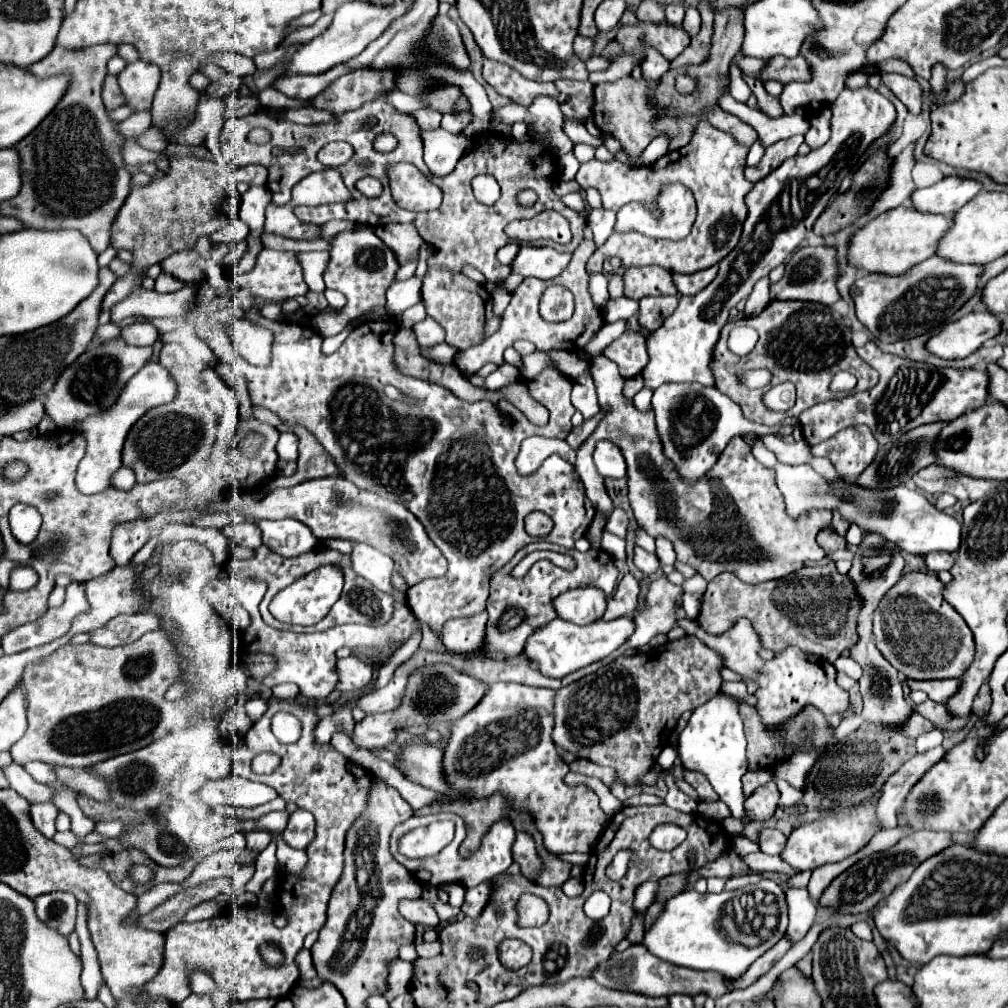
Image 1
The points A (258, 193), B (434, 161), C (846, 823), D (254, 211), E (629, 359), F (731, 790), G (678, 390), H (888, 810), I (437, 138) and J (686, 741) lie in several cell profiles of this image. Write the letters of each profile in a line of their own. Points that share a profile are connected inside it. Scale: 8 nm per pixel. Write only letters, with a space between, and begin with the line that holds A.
A D
B I
C
E
F J
G
H

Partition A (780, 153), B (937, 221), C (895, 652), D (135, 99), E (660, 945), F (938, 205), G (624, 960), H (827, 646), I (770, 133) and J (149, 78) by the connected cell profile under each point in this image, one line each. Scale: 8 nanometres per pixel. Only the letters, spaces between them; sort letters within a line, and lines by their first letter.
A
B
C
D J
E
F
G
H
I

